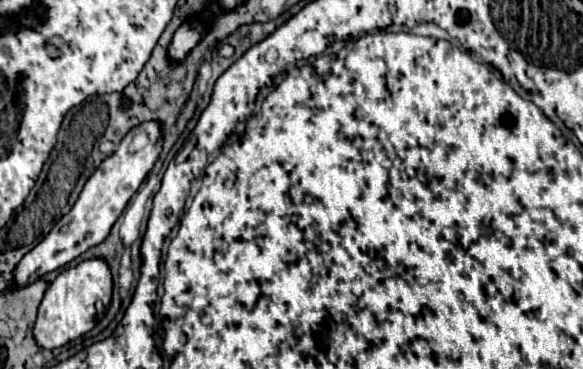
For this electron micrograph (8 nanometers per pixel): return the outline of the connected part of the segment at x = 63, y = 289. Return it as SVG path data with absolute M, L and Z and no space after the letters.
M91 258L85 260L81 264L77 264L75 268L67 268L63 270L53 284L47 288L41 306L39 306L39 314L33 326L33 338L41 348L59 348L79 336L83 336L85 332L89 332L95 322L97 322L97 304L105 304L105 308L111 302L111 290L113 290L113 280L111 280L111 272L109 266L105 264L105 260L101 258Z

